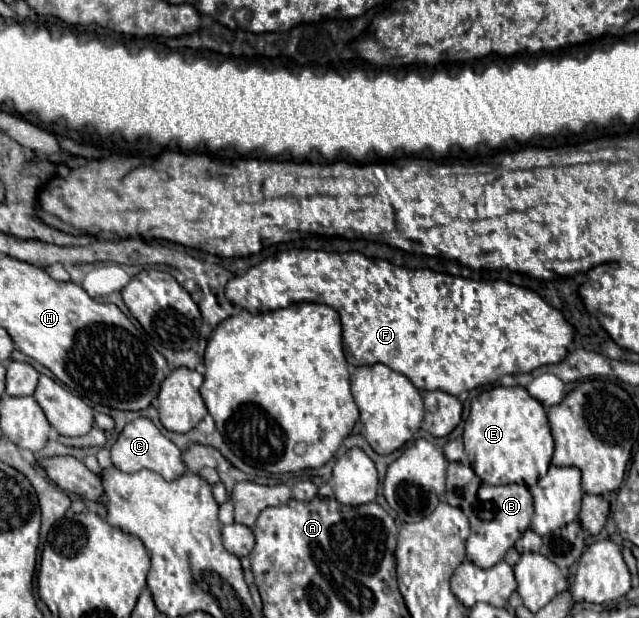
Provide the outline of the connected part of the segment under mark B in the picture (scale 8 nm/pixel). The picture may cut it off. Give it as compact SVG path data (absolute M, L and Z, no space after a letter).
M482 484L478 490L478 500L474 506L474 518L470 518L472 534L466 540L466 556L478 568L490 568L504 560L506 552L516 544L516 540L524 534L530 526L534 508L532 508L532 494L526 486L520 484L506 484L506 486L488 486Z

